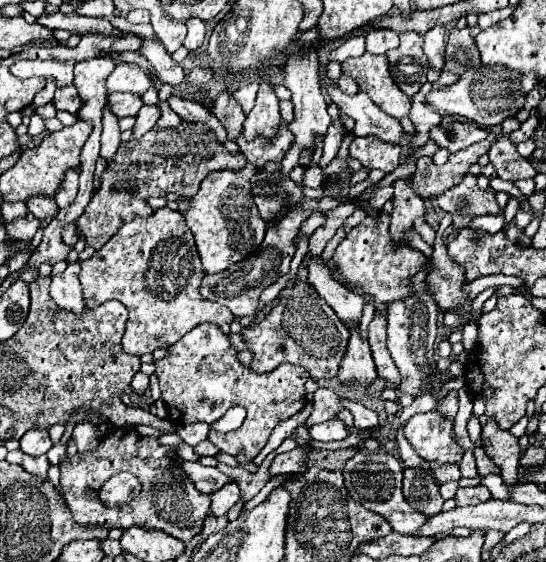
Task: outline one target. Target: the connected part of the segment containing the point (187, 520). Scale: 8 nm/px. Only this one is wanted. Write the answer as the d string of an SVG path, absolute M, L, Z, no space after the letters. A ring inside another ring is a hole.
M114 427L92 453L66 455L60 461L60 489L80 525L120 527L110 529L110 539L120 539L122 529L138 525L144 529L160 529L186 543L200 533L202 521L210 513L210 495L204 495L194 487L192 479L180 465L176 465L176 457L178 449L160 445L156 437L144 437L134 427ZM120 471L130 471L134 477L138 477L142 491L130 503L120 507L102 507L102 501L98 497L90 497L88 493L98 493L100 487Z

